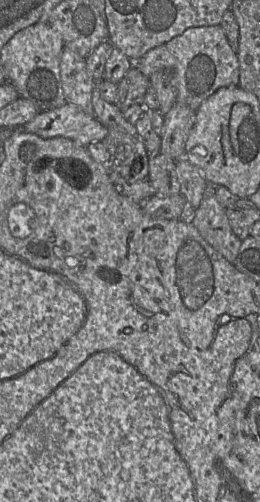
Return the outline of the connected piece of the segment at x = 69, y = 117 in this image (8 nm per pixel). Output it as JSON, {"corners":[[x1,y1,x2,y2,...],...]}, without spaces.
{"corners":[[74,104,39,112,23,129,41,138,68,138,84,147,93,142,102,141,108,131,95,116,86,114]]}

